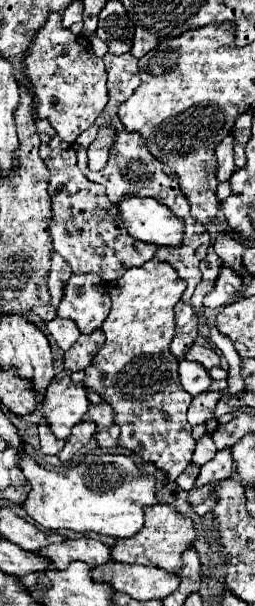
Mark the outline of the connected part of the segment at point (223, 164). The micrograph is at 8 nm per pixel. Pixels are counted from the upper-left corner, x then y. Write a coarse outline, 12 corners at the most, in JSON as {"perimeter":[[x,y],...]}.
{"perimeter":[[232,136],[216,148],[218,182],[230,180],[236,170]]}

